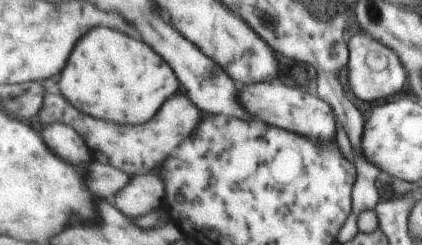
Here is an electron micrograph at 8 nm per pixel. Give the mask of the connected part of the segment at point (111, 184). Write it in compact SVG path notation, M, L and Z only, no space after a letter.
M90 162L84 178L86 178L88 190L94 196L104 198L104 200L112 200L112 196L128 184L128 178L124 176L124 172L120 174L116 168L104 166L104 164L98 164L98 162Z

